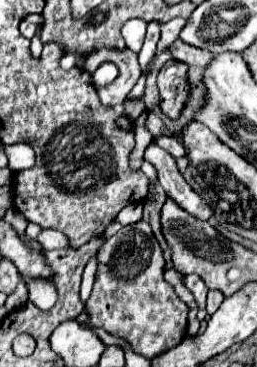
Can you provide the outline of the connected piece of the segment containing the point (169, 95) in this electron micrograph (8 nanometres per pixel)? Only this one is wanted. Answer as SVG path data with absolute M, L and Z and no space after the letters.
M167 61L157 75L157 89L161 95L161 111L175 119L187 99L187 65L181 61Z

